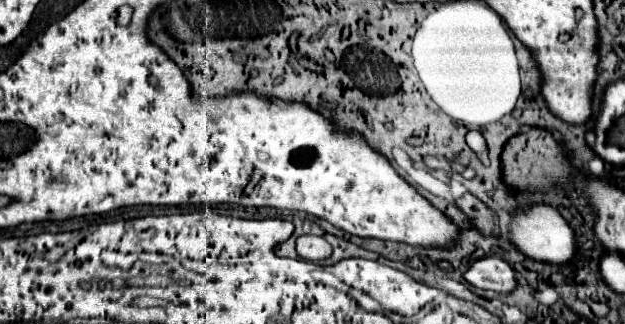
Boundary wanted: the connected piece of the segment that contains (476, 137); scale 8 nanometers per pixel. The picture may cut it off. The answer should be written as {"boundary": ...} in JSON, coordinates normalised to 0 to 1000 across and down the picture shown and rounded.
{"boundary":[[[754,404],[744,420],[746,441],[760,466],[760,472],[776,472],[779,466],[779,448],[776,448],[776,429],[766,404]]]}

